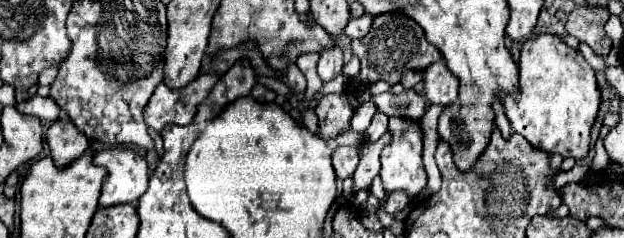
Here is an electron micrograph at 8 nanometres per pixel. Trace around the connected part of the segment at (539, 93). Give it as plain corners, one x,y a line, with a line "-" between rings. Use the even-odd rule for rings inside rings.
544,33
528,39
520,49
520,85
516,95
504,97
506,117
516,133
524,135
534,147
560,153
562,157
586,157
590,149
590,127
600,105
600,89
594,69
580,51
564,45
556,35

